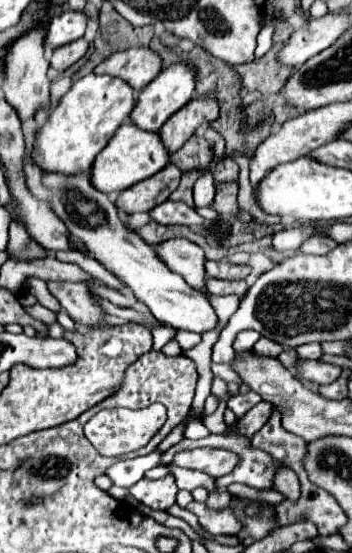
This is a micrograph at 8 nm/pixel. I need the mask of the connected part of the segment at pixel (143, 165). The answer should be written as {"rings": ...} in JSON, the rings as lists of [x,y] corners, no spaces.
{"rings":[[[126,121],[116,131],[114,139],[110,139],[110,143],[106,145],[106,151],[102,151],[102,155],[98,155],[98,159],[94,161],[92,183],[94,183],[94,187],[98,187],[98,191],[102,191],[106,195],[120,193],[120,191],[132,187],[134,183],[156,175],[162,167],[166,167],[168,159],[170,159],[170,153],[162,143],[160,133],[144,131],[144,129],[136,127],[132,121]]]}

